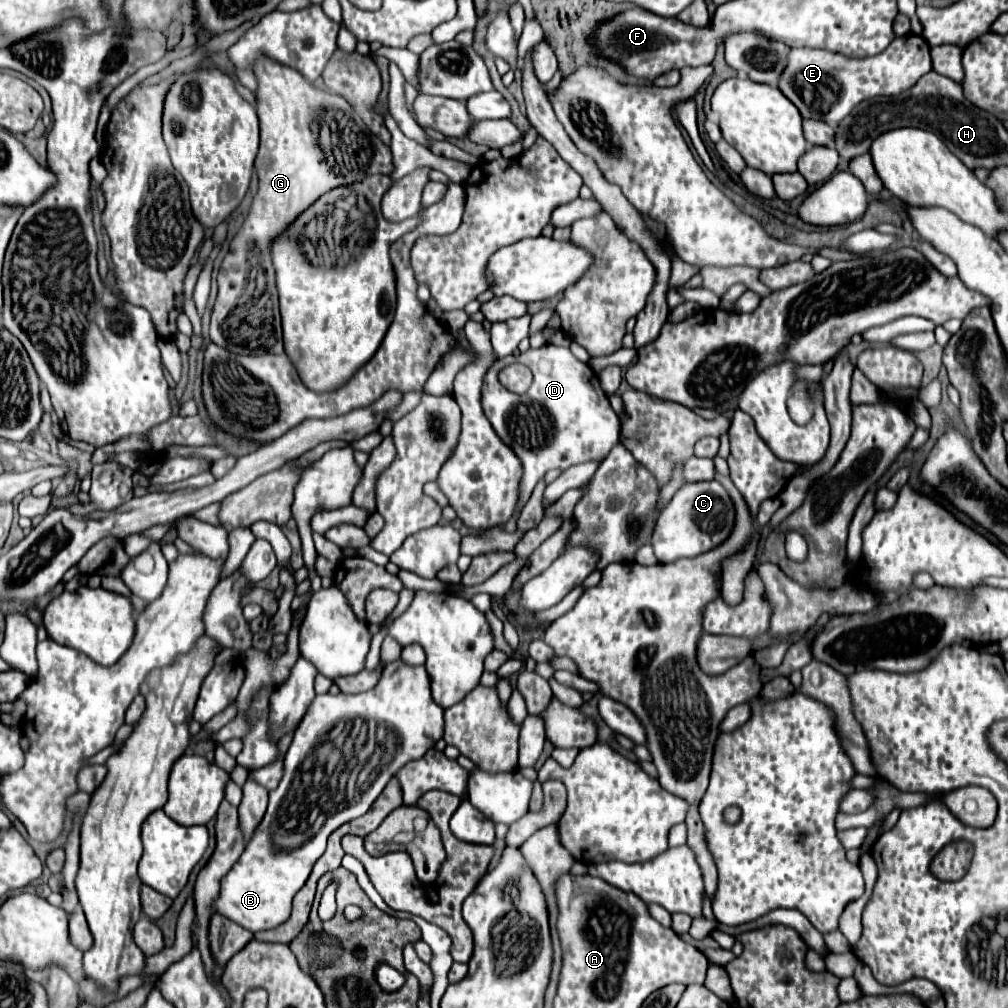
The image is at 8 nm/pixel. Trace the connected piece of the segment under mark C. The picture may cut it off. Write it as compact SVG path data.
M719 481L685 483L671 503L661 511L651 545L661 563L677 561L681 557L697 557L715 549L729 537L735 525L735 505Z

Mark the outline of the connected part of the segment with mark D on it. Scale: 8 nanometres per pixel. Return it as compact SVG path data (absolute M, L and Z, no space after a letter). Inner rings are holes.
M549 343L541 349L529 349L519 355L495 359L489 367L489 373L485 373L481 407L495 433L517 453L525 469L518 510L509 523L501 525L509 531L517 527L519 514L531 497L533 487L549 469L557 467L565 471L577 463L605 459L611 447L619 441L619 417L603 393L597 375L587 363L575 359L569 347L557 347ZM513 361L523 363L533 371L533 383L523 395L507 391L497 379L497 373Z

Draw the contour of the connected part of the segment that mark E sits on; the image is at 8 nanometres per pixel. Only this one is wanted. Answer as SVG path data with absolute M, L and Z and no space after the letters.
M921 35L897 37L881 55L851 59L825 49L791 49L787 69L779 79L781 93L805 119L819 119L835 127L855 105L877 95L897 95L913 87L931 71L929 43Z

